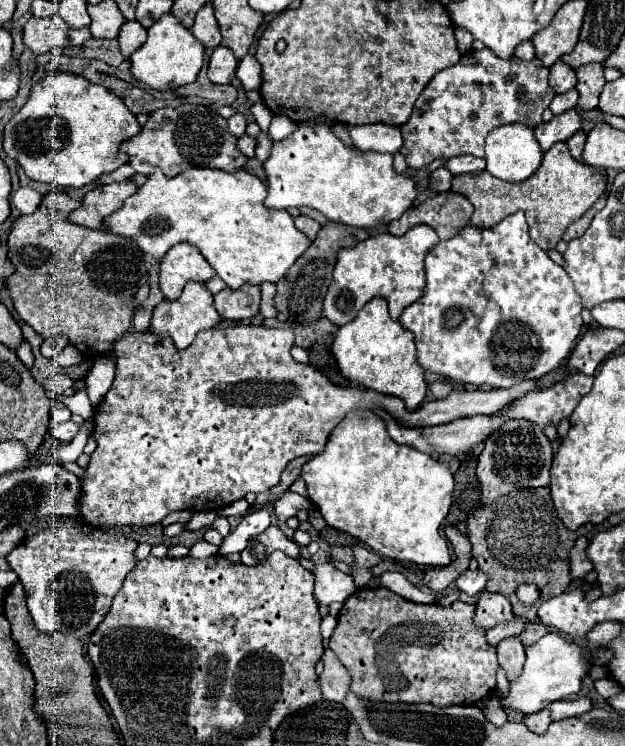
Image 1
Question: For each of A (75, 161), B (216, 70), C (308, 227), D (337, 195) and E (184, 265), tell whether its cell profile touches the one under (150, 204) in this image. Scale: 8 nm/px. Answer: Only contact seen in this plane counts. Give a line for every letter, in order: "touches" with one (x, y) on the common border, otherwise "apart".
A: apart
B: apart
C: touches (300, 230)
D: touches (266, 206)
E: touches (193, 246)

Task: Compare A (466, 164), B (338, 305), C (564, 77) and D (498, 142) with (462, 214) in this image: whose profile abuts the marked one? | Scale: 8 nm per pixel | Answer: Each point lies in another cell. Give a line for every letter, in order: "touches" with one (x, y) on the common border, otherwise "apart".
A: apart
B: touches (414, 226)
C: apart
D: apart

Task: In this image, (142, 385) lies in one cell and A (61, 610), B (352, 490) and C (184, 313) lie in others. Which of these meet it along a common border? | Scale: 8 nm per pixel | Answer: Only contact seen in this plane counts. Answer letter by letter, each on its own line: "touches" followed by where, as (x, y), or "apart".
A: touches (94, 525)
B: touches (338, 422)
C: touches (173, 341)

